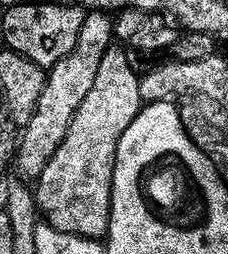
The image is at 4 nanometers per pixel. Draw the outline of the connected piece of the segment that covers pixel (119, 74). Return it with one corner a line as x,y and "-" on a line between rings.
110,47
106,49
99,71
95,71
95,83
91,83
91,91
79,103
71,123
67,127
63,139
43,167
40,177
35,181
35,196
37,207
44,224
55,227
59,231
67,231
71,235
80,237
104,238
109,232
109,208
111,207
111,183
113,182
113,168
117,144
127,131
131,119
141,109
143,100
139,91
139,73
127,63
125,49

